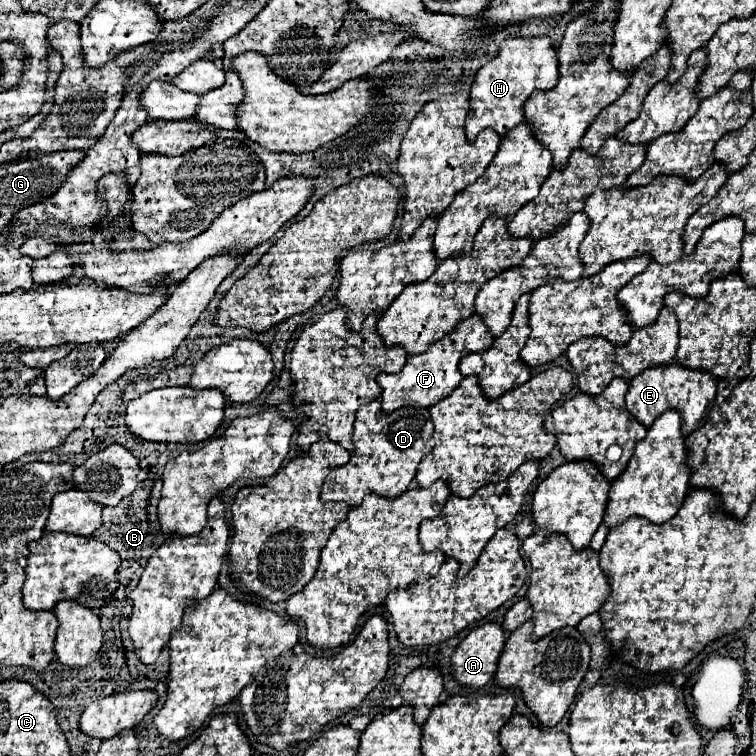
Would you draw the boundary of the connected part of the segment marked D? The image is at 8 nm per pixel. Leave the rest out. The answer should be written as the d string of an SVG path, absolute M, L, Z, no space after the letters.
M379 400L363 404L357 410L355 432L353 432L355 450L351 460L335 468L321 488L321 500L325 502L345 502L349 508L355 508L363 502L367 494L377 494L383 498L395 498L409 490L415 470L423 456L427 456L433 442L433 422L427 408L401 408L397 412L381 412Z

